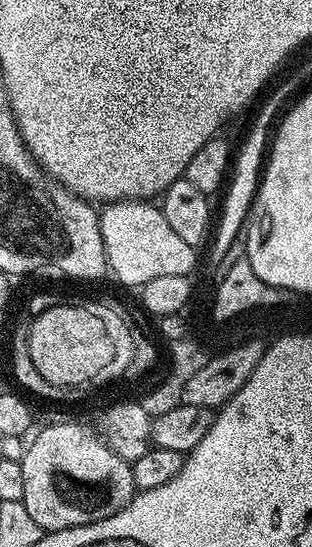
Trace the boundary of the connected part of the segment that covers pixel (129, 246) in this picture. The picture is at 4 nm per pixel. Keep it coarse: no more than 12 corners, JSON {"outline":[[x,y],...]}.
{"outline":[[156,203],[100,209],[108,271],[133,290],[189,276],[187,246]]}

